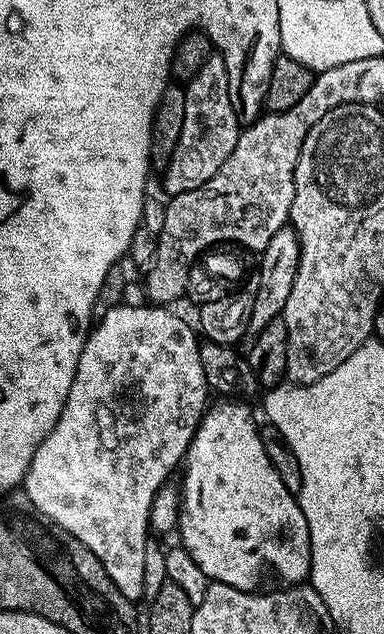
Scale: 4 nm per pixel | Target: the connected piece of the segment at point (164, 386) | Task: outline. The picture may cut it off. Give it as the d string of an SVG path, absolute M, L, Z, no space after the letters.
M123 302L117 308L108 310L91 327L90 335L84 342L84 350L80 354L80 362L76 366L76 378L72 378L72 390L68 390L68 402L64 402L64 410L56 422L56 426L40 442L36 454L26 471L24 490L28 498L52 522L56 522L64 530L68 530L77 540L84 542L92 554L96 554L98 561L104 566L104 570L116 582L116 586L127 598L137 601L143 595L144 586L144 550L150 529L149 512L152 510L153 498L161 486L167 483L170 471L174 467L181 465L186 459L186 451L190 449L190 442L193 440L198 423L206 415L208 401L208 389L204 378L204 366L200 362L200 350L198 349L200 340L196 335L195 329L185 324L176 313L170 312L166 306L146 306L150 308L137 308L134 304Z

